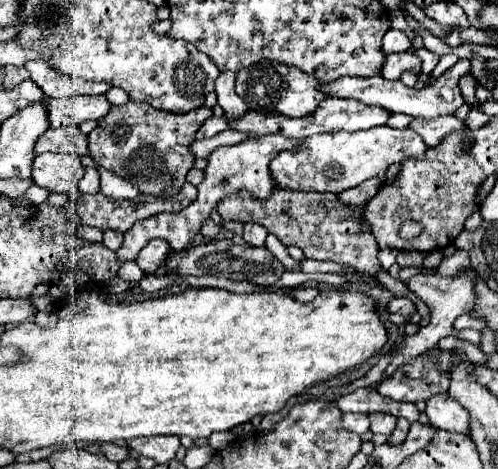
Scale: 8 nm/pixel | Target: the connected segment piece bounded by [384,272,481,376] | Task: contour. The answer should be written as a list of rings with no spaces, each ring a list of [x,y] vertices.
[[[464,272],[464,274],[456,276],[456,278],[446,278],[446,276],[438,276],[438,274],[430,274],[430,276],[418,274],[418,276],[412,276],[412,278],[410,278],[410,290],[416,292],[416,294],[426,302],[426,306],[430,308],[430,324],[428,324],[426,328],[418,328],[416,334],[404,334],[404,340],[402,340],[402,344],[396,348],[396,354],[394,354],[392,362],[390,362],[390,366],[386,368],[384,376],[386,376],[386,374],[392,374],[400,364],[408,362],[410,356],[418,356],[418,354],[424,354],[424,352],[432,350],[432,348],[438,344],[438,340],[440,340],[442,336],[454,336],[469,341],[477,346],[481,340],[481,331],[474,329],[461,331],[452,330],[452,322],[454,322],[458,316],[468,314],[468,312],[474,308],[476,300],[478,300],[478,294],[474,292],[474,278],[472,278],[470,274]]]

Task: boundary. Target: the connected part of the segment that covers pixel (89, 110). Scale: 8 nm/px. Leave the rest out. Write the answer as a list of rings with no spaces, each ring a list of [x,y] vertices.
[[[74,96],[74,98],[50,98],[46,104],[50,128],[76,126],[84,120],[100,120],[110,112],[110,102],[104,96]]]

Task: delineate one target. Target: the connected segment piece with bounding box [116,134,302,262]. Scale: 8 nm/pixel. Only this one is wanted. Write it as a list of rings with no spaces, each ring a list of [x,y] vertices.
[[[276,134],[276,136],[262,136],[262,138],[254,138],[254,140],[244,140],[244,142],[234,144],[234,146],[216,148],[208,156],[204,180],[198,186],[198,198],[180,212],[154,214],[154,218],[144,218],[142,222],[136,222],[130,230],[126,230],[124,244],[116,250],[118,260],[122,260],[122,262],[134,260],[138,256],[138,252],[152,238],[166,240],[172,250],[186,250],[194,242],[194,236],[200,232],[202,222],[210,218],[210,214],[216,210],[218,202],[222,198],[226,198],[228,194],[236,194],[236,192],[246,188],[246,192],[254,194],[254,198],[262,198],[262,200],[270,198],[270,194],[274,192],[274,186],[272,186],[272,178],[270,178],[270,172],[268,172],[268,164],[280,150],[290,150],[298,142],[302,142],[302,140],[286,140],[286,138]]]

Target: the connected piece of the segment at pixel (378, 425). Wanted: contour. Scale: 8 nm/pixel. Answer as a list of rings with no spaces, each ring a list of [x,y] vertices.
[[[368,414],[370,418],[370,430],[374,434],[392,434],[396,426],[396,418],[390,418],[390,414]]]

